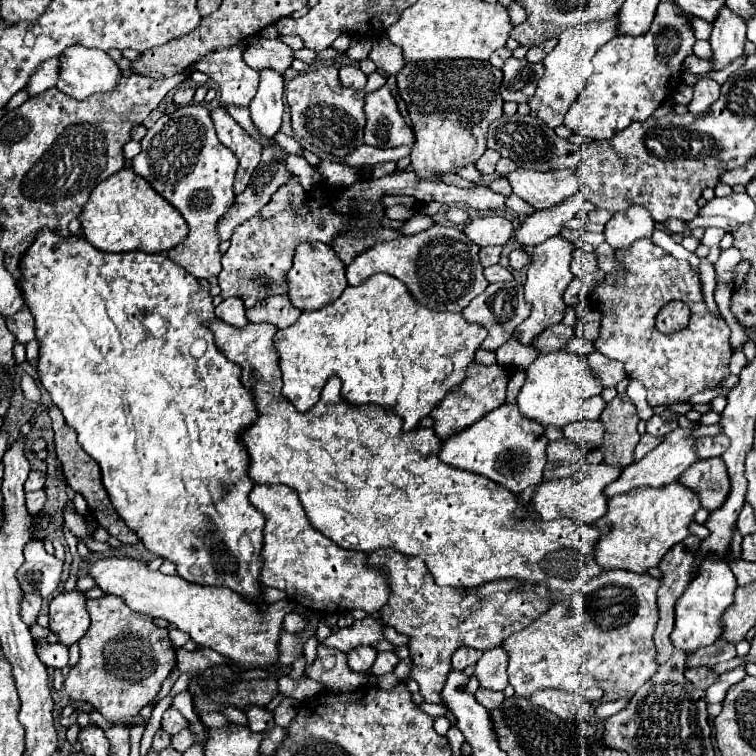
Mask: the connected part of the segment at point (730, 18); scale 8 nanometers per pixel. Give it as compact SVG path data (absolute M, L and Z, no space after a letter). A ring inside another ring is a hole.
M727 6L717 14L713 22L711 32L711 66L713 70L723 70L727 64L743 56L743 44L745 44L745 20L737 14L733 14Z

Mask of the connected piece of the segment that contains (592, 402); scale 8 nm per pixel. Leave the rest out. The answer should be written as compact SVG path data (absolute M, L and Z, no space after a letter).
M593 396L593 398L589 398L589 400L583 402L583 410L585 410L583 418L587 418L587 420L599 420L603 408L605 408L605 400L601 396Z

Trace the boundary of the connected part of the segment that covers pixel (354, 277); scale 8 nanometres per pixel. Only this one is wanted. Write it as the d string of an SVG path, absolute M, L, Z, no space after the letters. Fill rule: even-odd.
M433 226L419 234L381 242L365 250L365 254L357 256L353 264L347 266L347 282L351 286L357 286L369 276L385 272L399 278L409 288L413 298L429 310L459 314L477 294L481 294L489 286L487 278L483 276L479 250L481 248L475 242L469 242L463 232L455 228Z

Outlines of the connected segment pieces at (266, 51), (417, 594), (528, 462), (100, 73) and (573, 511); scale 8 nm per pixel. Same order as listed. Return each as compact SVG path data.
M257 38L245 48L243 60L253 70L273 68L283 74L291 66L293 54L295 54L293 48L287 46L285 42L281 42L279 38Z
M381 548L369 554L369 562L373 566L385 566L389 580L393 580L393 594L379 614L397 632L409 636L415 666L411 678L419 684L425 702L433 704L441 704L441 686L445 686L445 674L451 670L451 656L457 648L469 646L485 652L491 646L501 646L505 638L529 626L551 606L543 584L529 586L517 580L501 580L465 590L441 588L421 558L407 558L389 548Z
M503 404L497 410L491 410L487 416L483 416L477 424L459 432L455 438L443 440L439 456L449 466L481 474L505 486L507 490L521 494L527 486L539 484L543 480L543 470L547 464L545 452L545 428L533 420L523 418L515 404Z
M73 46L61 54L57 88L77 100L85 100L93 94L115 90L121 78L117 62L107 52Z
M585 464L579 472L575 472L569 478L541 482L535 496L531 498L533 508L537 514L541 514L543 520L555 520L555 518L573 518L581 524L595 524L603 514L599 514L605 506L603 502L603 486L601 486L601 474L603 464Z

